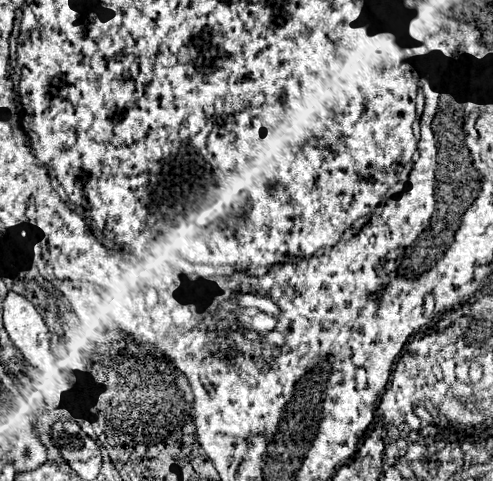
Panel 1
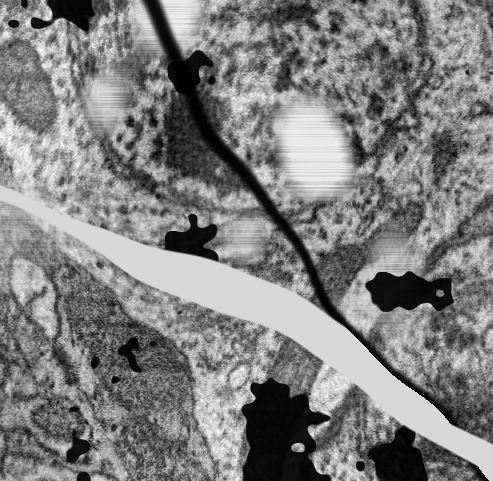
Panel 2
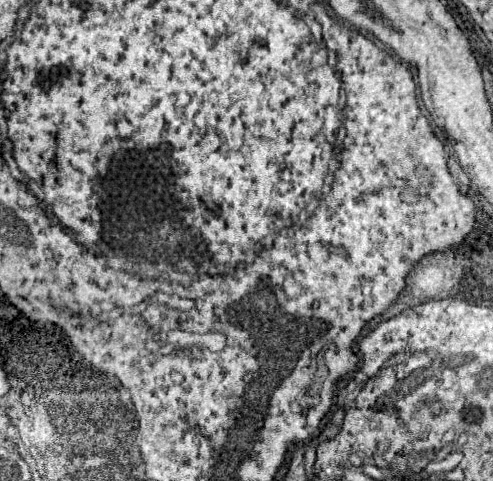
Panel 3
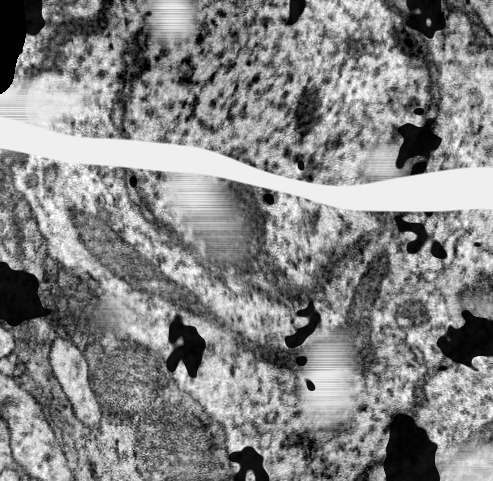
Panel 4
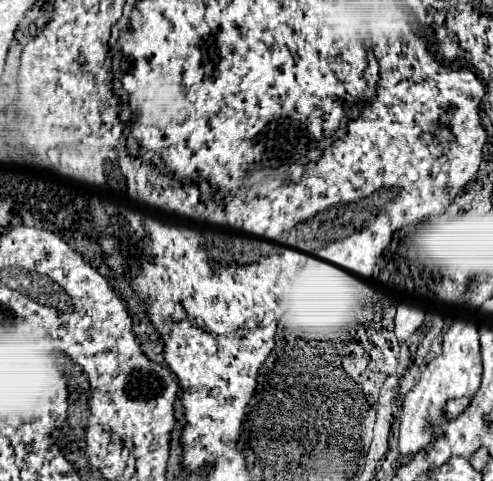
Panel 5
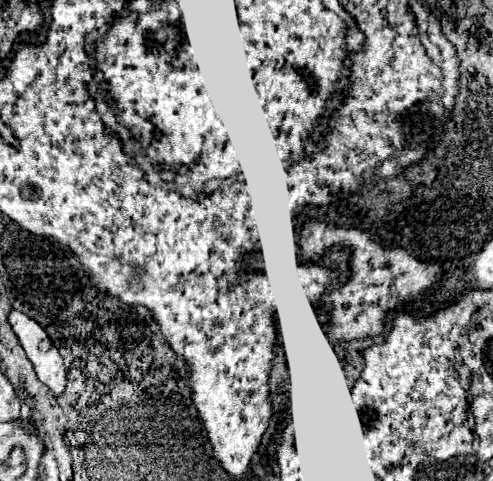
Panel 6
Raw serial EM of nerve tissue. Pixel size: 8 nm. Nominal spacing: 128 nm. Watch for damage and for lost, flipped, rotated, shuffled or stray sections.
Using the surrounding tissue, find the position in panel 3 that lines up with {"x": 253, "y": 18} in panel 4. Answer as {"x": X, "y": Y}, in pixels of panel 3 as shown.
{"x": 141, "y": 17}

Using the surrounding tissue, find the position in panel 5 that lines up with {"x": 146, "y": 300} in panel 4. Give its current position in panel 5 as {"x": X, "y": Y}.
{"x": 361, "y": 236}

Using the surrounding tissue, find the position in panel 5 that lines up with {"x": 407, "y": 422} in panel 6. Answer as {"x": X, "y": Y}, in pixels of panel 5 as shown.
{"x": 94, "y": 390}

